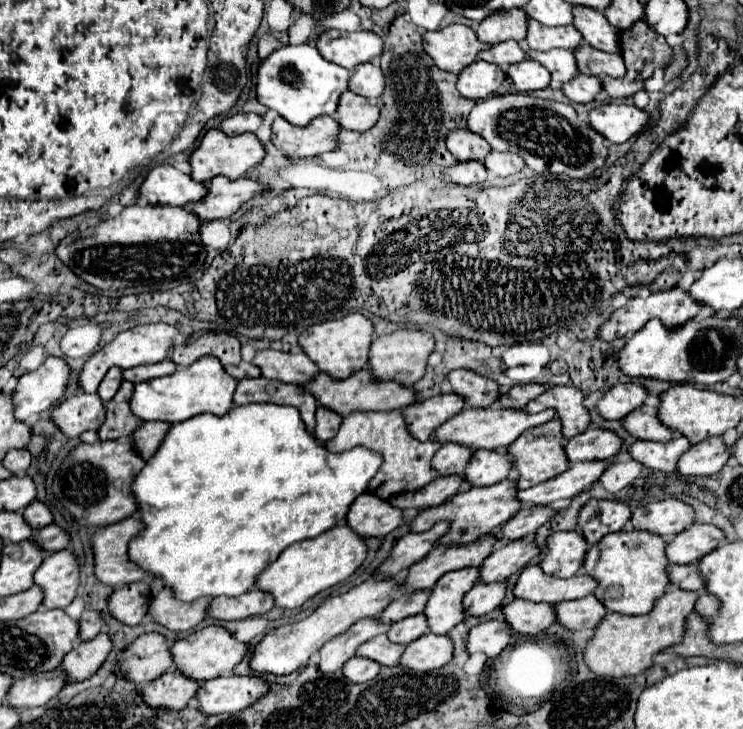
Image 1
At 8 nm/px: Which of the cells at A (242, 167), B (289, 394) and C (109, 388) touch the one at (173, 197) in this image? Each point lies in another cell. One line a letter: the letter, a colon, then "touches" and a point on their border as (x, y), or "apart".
A: touches (197, 179)
B: apart
C: apart

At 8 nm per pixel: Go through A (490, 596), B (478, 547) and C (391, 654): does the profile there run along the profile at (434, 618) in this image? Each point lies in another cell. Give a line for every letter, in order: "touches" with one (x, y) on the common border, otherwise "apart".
A: touches (462, 600)
B: touches (450, 570)
C: apart

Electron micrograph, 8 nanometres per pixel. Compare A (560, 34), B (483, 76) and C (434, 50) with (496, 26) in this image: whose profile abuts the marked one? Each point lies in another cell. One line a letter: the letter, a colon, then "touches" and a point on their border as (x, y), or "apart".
A: touches (527, 30)
B: apart
C: touches (482, 41)

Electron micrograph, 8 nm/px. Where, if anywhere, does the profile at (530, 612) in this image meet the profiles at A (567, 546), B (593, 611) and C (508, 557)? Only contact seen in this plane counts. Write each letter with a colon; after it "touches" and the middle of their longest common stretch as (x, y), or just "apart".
A: apart
B: touches (553, 612)
C: apart

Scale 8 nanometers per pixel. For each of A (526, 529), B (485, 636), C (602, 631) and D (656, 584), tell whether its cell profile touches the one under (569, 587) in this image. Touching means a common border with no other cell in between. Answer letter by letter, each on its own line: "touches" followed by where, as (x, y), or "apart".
A: apart
B: apart
C: apart
D: touches (590, 577)

